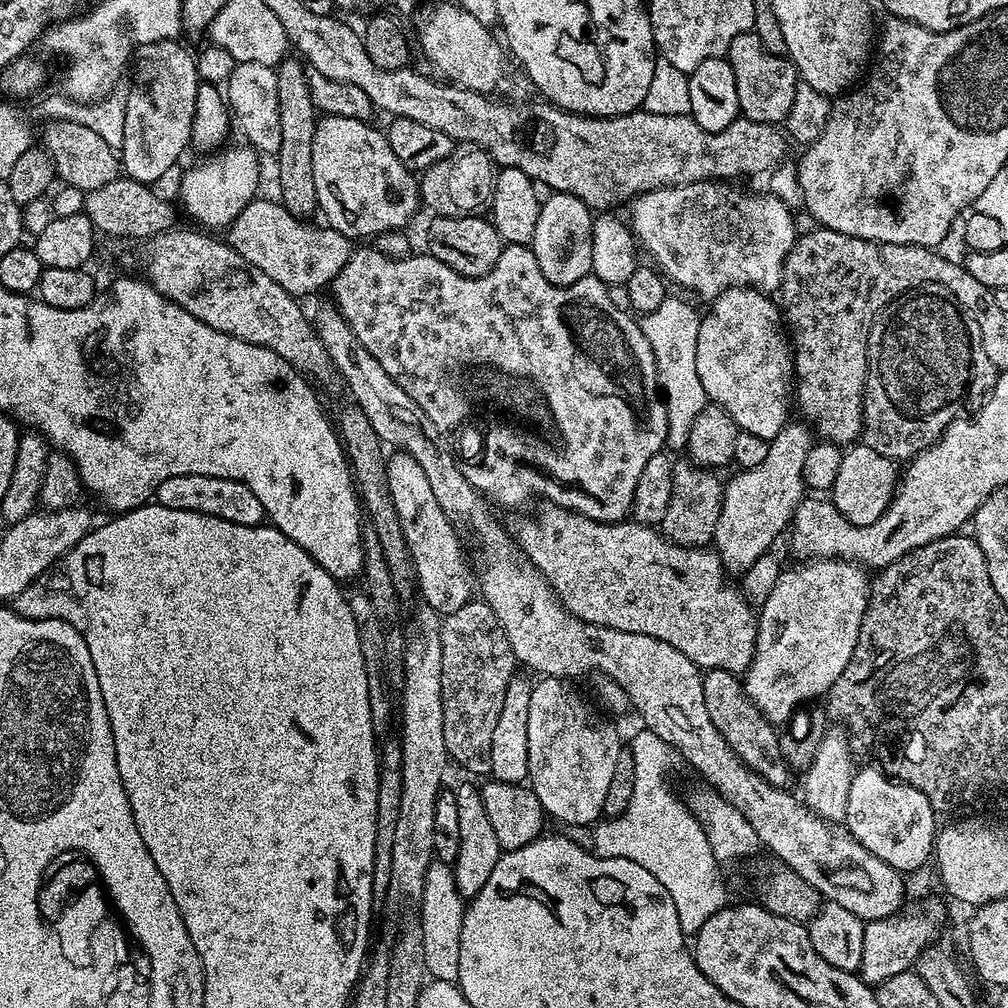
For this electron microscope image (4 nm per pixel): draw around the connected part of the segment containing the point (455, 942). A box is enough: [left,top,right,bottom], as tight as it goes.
[418,862,466,984]

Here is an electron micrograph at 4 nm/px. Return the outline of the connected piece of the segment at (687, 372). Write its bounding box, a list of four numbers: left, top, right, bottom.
[638,294,709,449]

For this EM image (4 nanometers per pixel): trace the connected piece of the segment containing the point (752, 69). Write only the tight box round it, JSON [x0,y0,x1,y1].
[726,31,798,125]

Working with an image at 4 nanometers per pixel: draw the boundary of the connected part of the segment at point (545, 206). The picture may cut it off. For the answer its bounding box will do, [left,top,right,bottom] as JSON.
[530,192,593,286]

